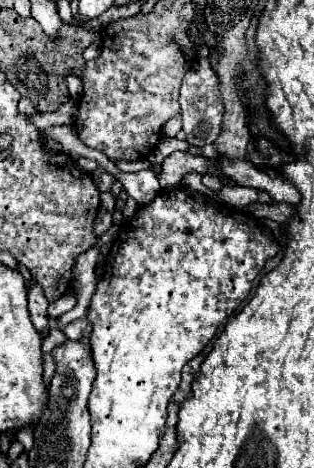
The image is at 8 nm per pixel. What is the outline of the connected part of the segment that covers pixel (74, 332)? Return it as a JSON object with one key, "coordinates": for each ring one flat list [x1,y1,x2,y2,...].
{"coordinates":[[78,318,74,322,70,322,66,328,64,328,64,334,68,340,82,340,82,338,88,338,92,332,92,324,88,318]]}

